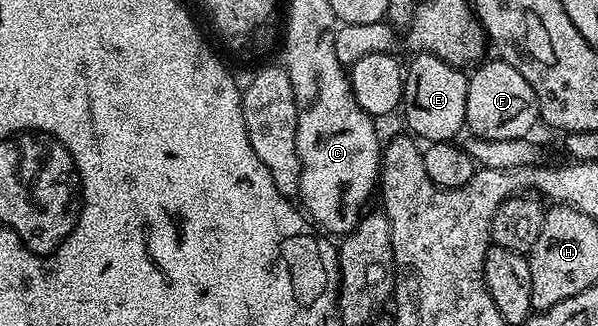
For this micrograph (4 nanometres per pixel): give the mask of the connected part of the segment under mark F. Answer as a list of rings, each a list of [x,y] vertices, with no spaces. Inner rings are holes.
[[[483,61],[477,67],[479,70],[469,75],[465,129],[470,130],[473,137],[488,140],[525,138],[531,133],[529,130],[540,122],[536,94],[531,84],[511,64],[493,61]]]

